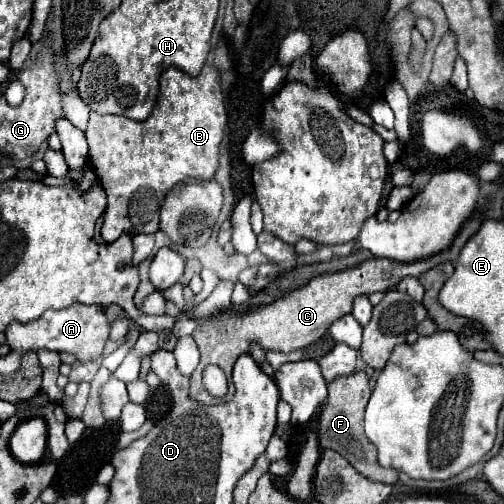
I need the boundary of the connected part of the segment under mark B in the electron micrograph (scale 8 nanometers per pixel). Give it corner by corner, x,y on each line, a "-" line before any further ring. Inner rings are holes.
206,65
198,77
190,77
176,67
168,67
160,77
158,105
144,121
92,111
84,131
88,141
86,165
96,173
96,179
108,199
102,239
112,243
122,233
156,233
160,203
164,203
166,193
176,183
188,177
214,177
224,129
224,97
218,73
210,65

